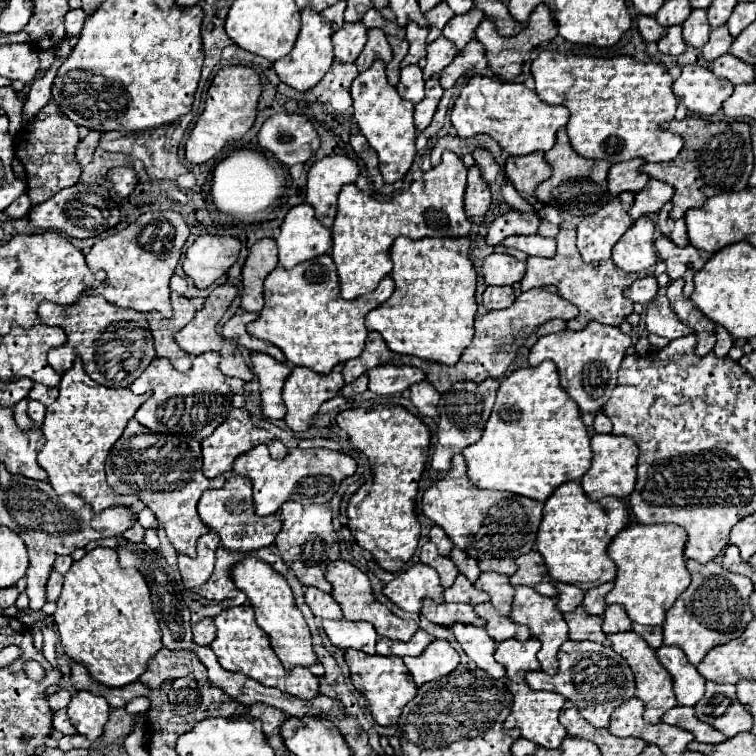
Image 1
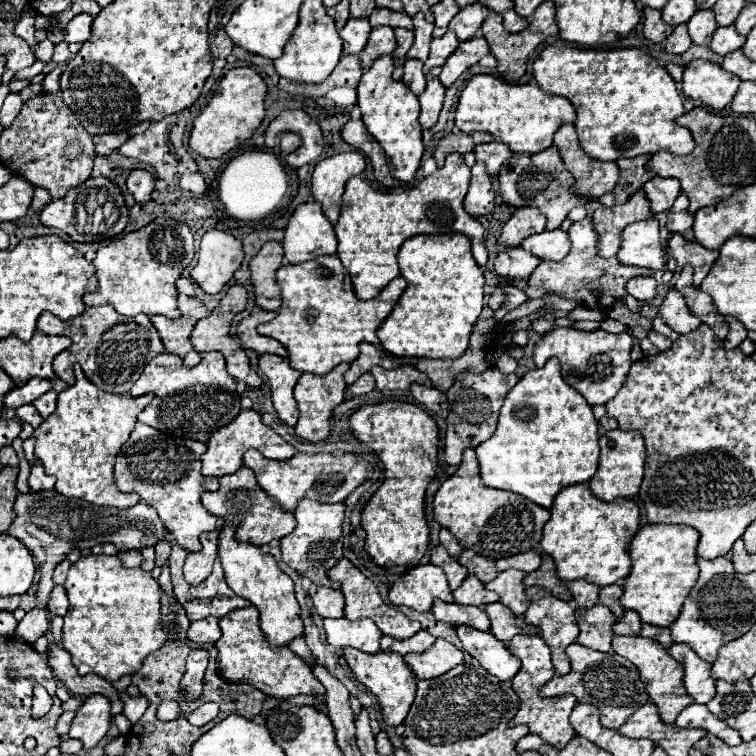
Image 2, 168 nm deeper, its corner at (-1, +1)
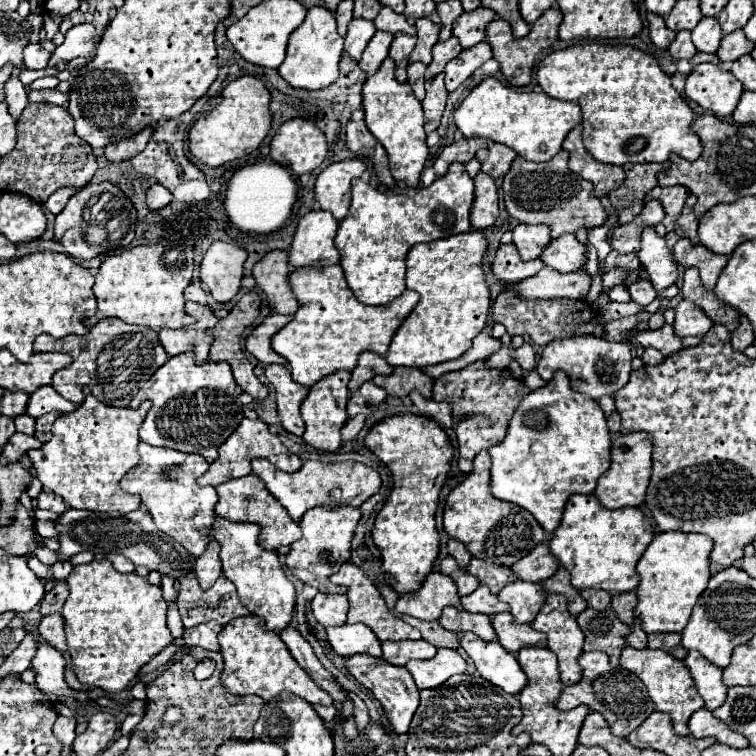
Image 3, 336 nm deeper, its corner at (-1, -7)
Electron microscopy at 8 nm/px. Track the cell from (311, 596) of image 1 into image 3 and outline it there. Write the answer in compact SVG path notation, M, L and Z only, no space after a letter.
M318 593L312 599L310 605L312 605L314 617L324 627L344 625L346 623L346 613L348 613L348 599L346 599L346 595L324 595L324 593Z

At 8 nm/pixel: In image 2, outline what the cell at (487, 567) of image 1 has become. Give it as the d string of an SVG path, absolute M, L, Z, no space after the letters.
M530 549L528 553L520 553L520 555L512 555L512 557L504 557L496 561L496 569L498 571L506 571L506 569L520 569L524 573L536 571L540 567L540 559L542 553L538 549Z

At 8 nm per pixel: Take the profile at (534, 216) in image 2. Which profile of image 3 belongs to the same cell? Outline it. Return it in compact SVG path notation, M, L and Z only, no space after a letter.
M516 225L514 227L514 245L524 261L536 259L544 245L550 241L550 229L546 225Z

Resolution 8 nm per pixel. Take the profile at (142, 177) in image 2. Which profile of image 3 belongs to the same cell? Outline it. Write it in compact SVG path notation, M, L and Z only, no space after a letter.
M158 183L148 187L148 191L146 191L146 205L148 205L148 209L160 209L160 207L168 205L170 201L172 201L172 193L166 187L160 187Z

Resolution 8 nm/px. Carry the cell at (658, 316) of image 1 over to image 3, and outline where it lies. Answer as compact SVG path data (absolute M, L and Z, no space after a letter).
M680 301L676 305L674 333L678 337L686 337L686 335L702 337L710 327L712 327L712 321L706 317L706 313L696 305L692 305L690 301Z

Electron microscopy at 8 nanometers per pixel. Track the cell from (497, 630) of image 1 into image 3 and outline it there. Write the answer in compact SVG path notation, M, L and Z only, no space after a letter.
M510 613L494 615L492 627L496 631L498 643L510 653L518 653L522 647L546 647L544 633L534 631L530 625L516 623Z

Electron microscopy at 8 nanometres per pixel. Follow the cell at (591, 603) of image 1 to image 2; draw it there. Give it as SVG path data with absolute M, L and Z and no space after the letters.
M608 585L608 587L604 587L604 589L600 591L600 597L598 597L598 603L608 605L618 619L624 615L624 607L620 605L622 593L624 593L622 585Z

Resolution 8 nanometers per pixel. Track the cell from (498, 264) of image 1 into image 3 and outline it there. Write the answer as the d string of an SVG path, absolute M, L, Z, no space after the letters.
M512 243L500 245L498 251L496 251L496 257L494 257L494 263L492 263L494 275L500 281L506 281L506 283L518 283L518 281L522 281L526 277L532 277L542 267L544 267L544 263L540 259L522 261Z

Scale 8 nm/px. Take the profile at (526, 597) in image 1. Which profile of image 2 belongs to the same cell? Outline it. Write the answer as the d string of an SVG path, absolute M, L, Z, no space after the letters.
M528 587L530 607L524 613L524 621L540 629L540 637L552 649L552 665L556 675L570 671L566 647L576 641L578 625L574 619L574 607L568 601L556 599L542 587Z

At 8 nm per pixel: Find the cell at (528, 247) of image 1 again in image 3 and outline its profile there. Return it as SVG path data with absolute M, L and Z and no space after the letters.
M568 233L550 241L544 247L544 253L540 255L540 259L544 261L544 265L560 273L578 271L584 265L584 245L576 239L574 233Z

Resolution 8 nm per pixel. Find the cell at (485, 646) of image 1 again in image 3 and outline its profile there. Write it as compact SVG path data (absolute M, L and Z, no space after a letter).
M462 633L460 645L474 661L476 671L492 685L498 685L508 693L518 693L526 685L528 679L516 655L502 649L498 641L486 643L474 633Z

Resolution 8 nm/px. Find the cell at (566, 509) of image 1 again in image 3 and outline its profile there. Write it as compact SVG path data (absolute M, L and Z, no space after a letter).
M572 495L564 507L564 515L560 525L556 527L550 539L550 551L560 561L562 567L570 573L570 583L576 589L604 589L608 593L624 593L636 589L640 577L636 573L636 561L642 557L644 549L652 541L654 527L650 525L648 517L638 507L622 507L608 511L604 509L594 495Z

